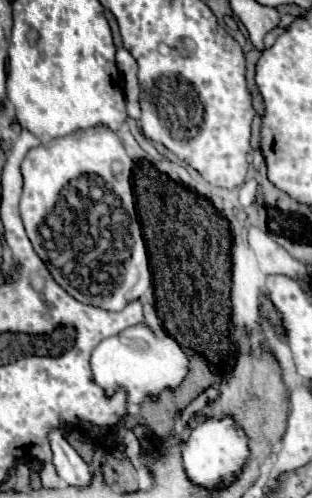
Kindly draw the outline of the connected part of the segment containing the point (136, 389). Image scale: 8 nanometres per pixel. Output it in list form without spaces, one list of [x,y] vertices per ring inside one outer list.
[[[137,324],[103,340],[93,350],[91,370],[95,374],[95,382],[105,388],[107,394],[113,394],[113,390],[119,386],[127,388],[129,408],[135,410],[147,396],[157,396],[165,388],[177,388],[183,382],[187,374],[187,356],[167,334],[157,338],[147,324]]]

